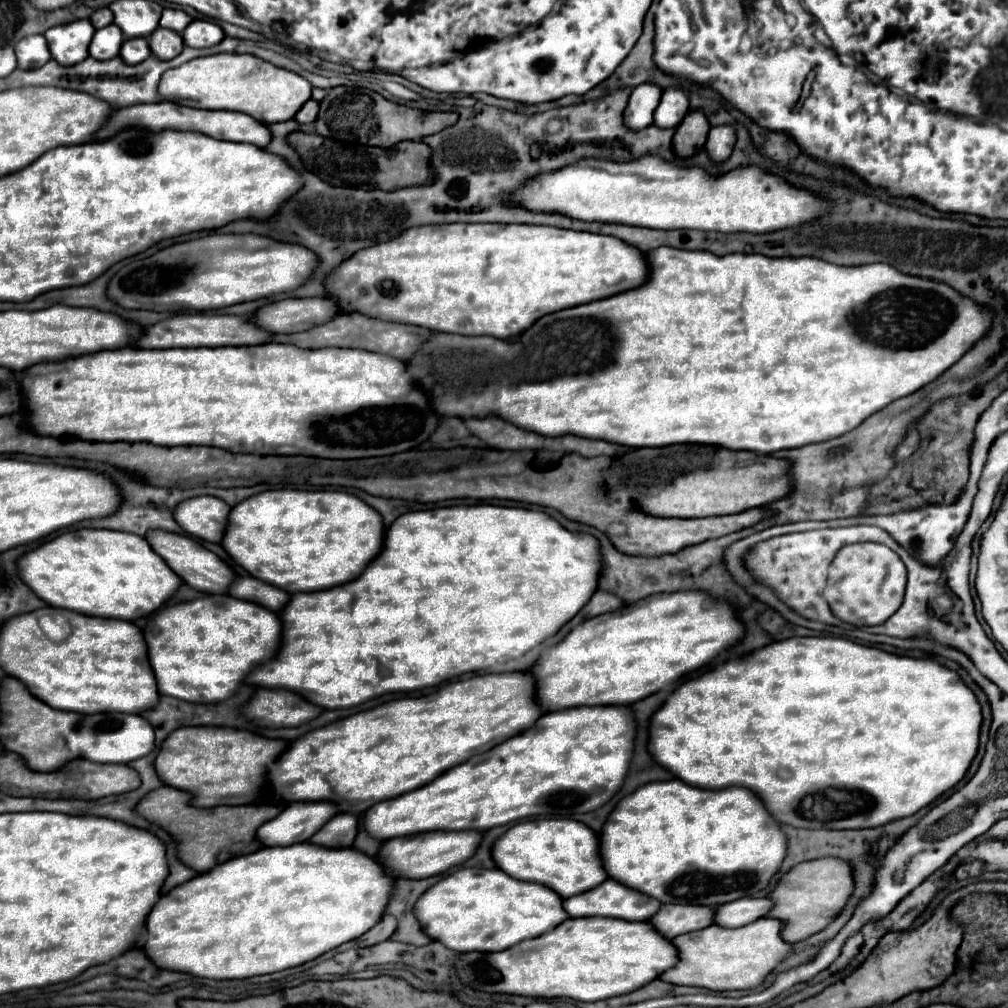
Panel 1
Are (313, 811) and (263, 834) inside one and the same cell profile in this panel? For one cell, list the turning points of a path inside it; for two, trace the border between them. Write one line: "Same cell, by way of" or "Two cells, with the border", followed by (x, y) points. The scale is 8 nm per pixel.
Same cell, by way of (313, 810)

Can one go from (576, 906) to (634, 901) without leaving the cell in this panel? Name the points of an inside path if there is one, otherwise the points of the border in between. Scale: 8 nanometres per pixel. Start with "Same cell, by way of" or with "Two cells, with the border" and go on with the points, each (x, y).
Same cell, by way of (625, 909), (631, 900)

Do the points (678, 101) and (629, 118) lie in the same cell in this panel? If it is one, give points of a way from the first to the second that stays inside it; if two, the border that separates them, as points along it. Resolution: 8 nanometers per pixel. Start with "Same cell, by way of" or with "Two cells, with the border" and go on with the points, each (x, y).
Two cells, with the border (653, 123), (654, 110), (656, 110), (658, 104), (660, 103), (663, 94), (663, 89)

